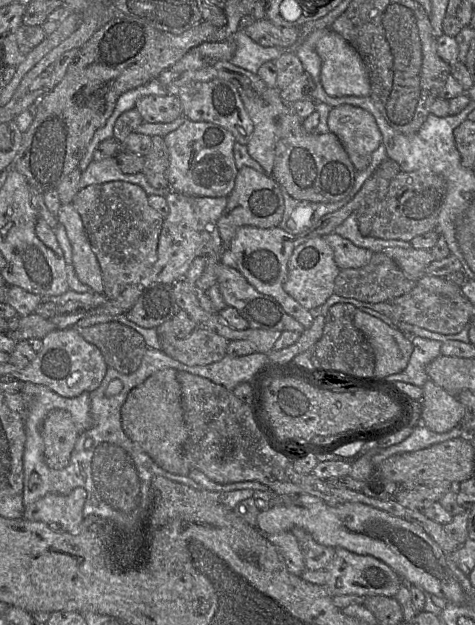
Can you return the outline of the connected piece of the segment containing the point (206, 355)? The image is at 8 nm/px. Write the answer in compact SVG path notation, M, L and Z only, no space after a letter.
M168 320L156 327L161 350L187 366L205 366L221 361L227 355L229 341L217 333L197 327L187 338L177 338Z

